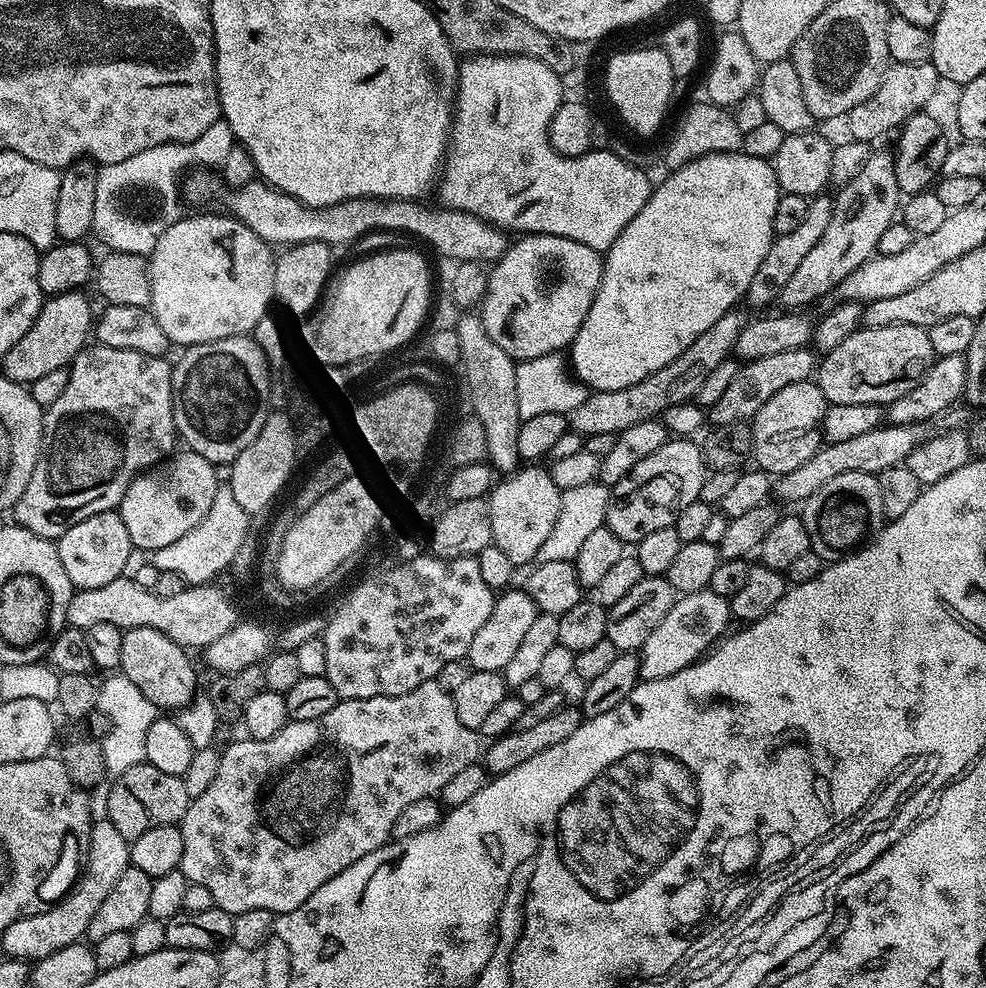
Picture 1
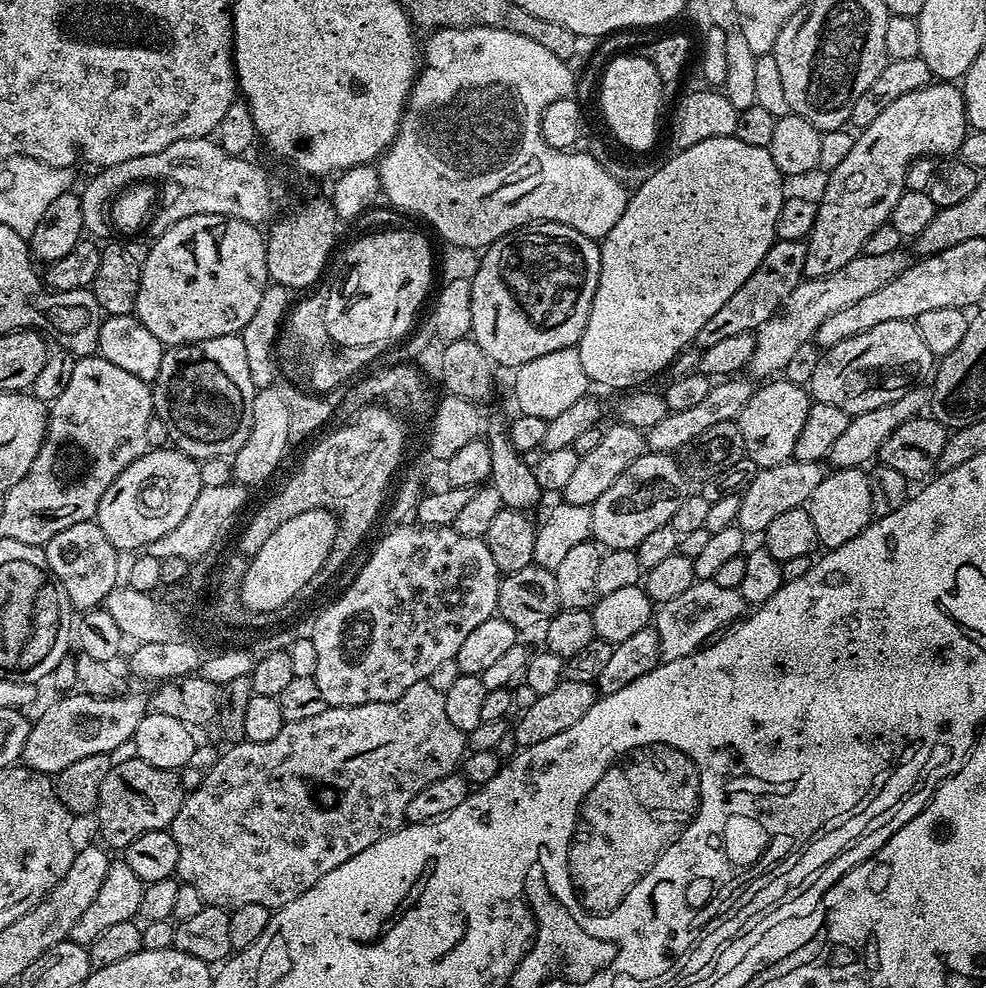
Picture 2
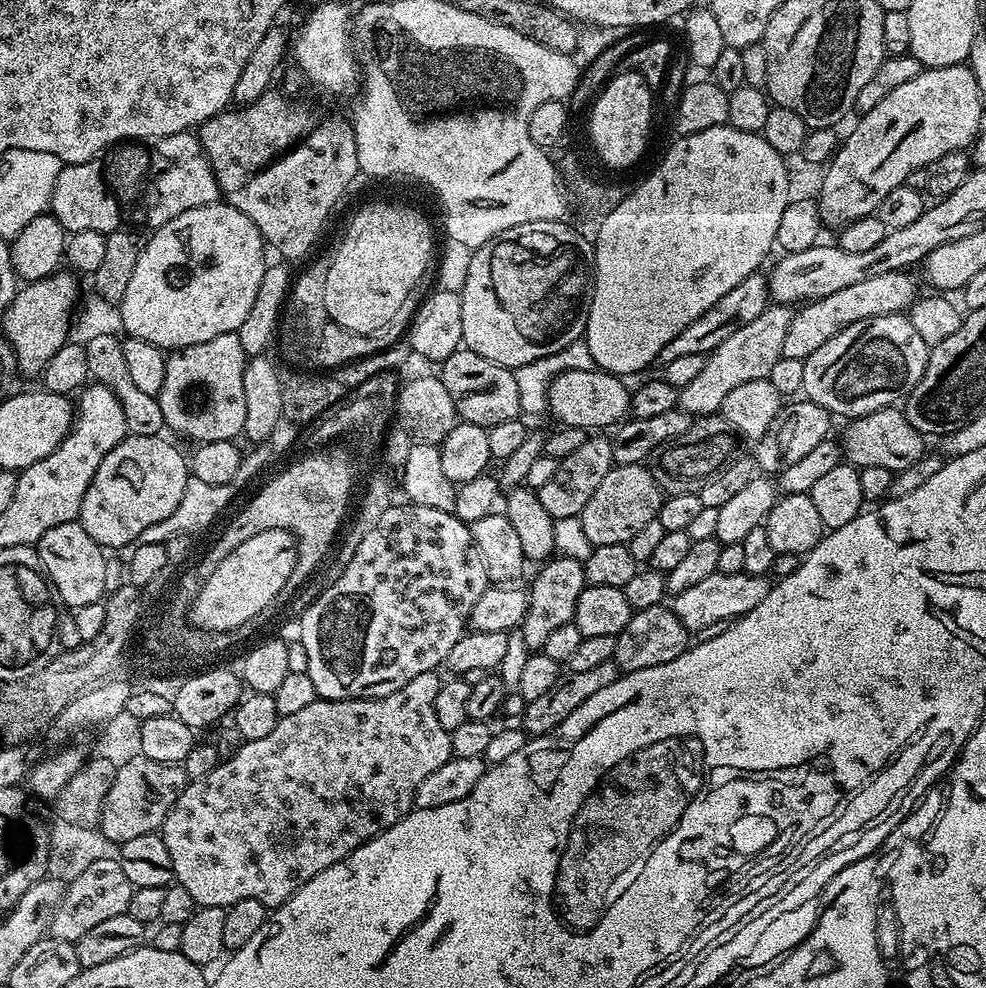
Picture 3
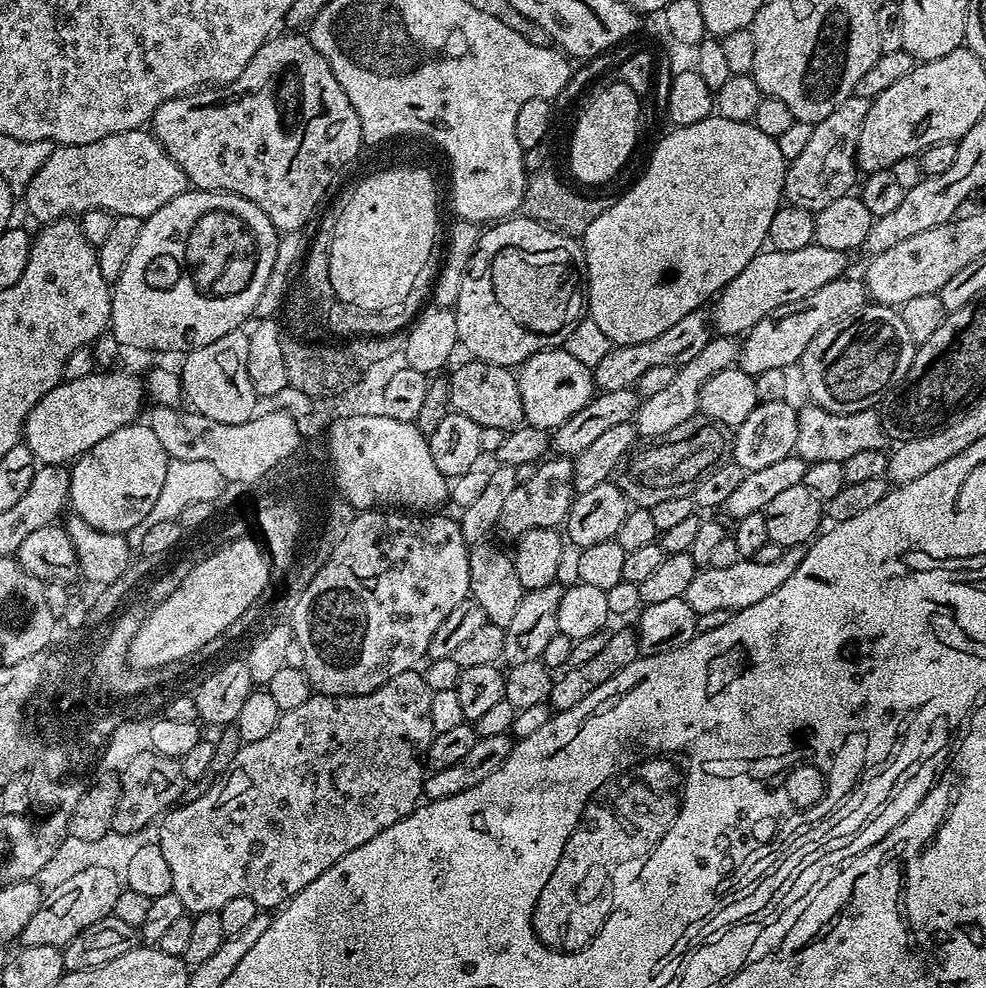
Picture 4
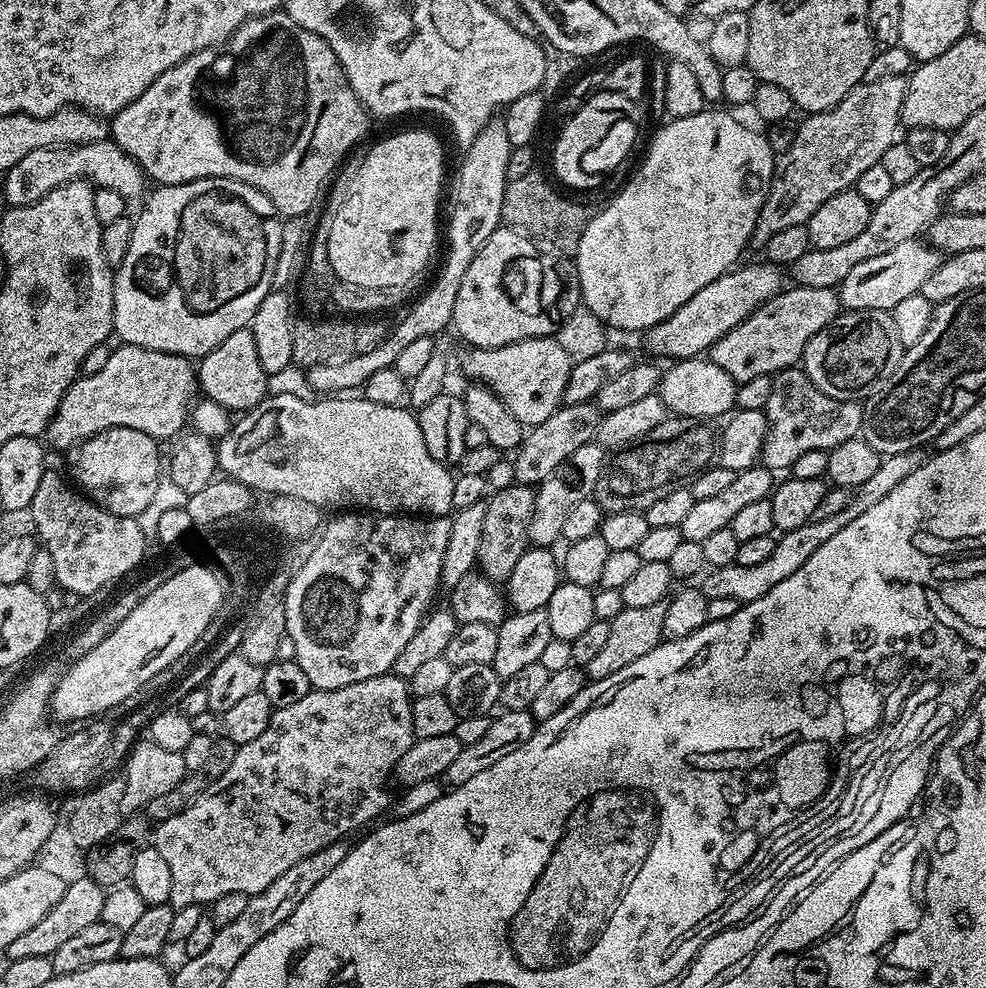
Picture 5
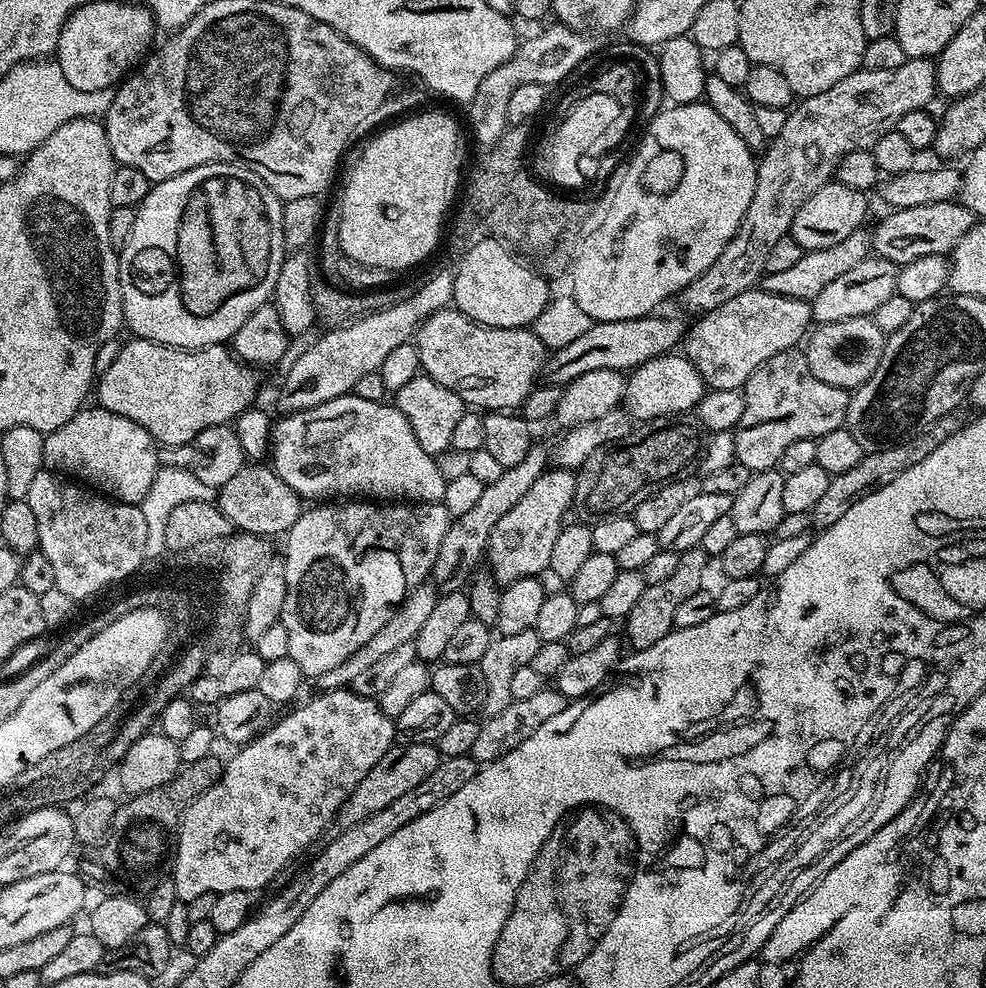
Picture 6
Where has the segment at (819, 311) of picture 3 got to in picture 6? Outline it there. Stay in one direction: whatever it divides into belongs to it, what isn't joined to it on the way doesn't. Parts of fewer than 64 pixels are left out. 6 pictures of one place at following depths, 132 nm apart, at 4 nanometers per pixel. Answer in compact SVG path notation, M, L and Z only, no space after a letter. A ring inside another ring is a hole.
M757 286L748 291L738 294L738 298L730 298L730 302L722 302L718 310L710 310L703 313L699 318L693 319L682 341L683 355L695 366L698 374L704 380L709 389L734 390L743 389L744 384L774 354L782 354L786 350L796 348L797 345L809 335L813 327L812 306L807 300L798 298L786 298L765 292L763 287Z

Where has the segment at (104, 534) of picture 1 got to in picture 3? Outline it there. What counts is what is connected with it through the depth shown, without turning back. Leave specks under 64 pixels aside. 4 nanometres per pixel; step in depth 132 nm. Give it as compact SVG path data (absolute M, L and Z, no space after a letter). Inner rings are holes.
M76 520L46 530L46 534L42 534L42 538L34 547L59 603L68 607L65 609L75 610L105 599L104 587L108 584L105 549L101 548L98 542L94 542L94 538L90 538L90 534L86 534L84 527Z

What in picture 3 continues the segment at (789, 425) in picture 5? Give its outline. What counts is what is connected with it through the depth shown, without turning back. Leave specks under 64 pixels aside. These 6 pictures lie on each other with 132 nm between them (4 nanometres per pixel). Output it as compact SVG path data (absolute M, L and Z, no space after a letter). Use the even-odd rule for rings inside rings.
M893 406L874 410L865 416L858 416L847 421L842 439L842 456L847 463L857 468L866 466L886 466L894 474L906 470L906 466L914 466L926 454L926 437L924 433L914 430L904 417L899 407Z

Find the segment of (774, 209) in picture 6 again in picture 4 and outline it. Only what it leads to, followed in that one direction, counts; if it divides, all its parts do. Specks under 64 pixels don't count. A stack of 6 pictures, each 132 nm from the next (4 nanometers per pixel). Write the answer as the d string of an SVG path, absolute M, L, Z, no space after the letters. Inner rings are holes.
M854 94L846 98L846 102L842 102L834 114L812 125L809 145L802 150L802 154L798 154L798 158L790 161L784 173L784 200L787 203L815 214L830 206L830 202L853 191L858 180L856 151L860 148L860 135L869 103L866 98Z

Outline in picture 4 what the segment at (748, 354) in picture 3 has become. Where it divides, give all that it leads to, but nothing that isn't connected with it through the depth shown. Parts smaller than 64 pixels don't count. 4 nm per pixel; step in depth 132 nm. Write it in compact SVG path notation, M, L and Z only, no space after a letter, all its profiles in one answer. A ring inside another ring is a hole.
M716 336L709 340L708 345L699 352L698 358L694 358L689 364L677 367L674 378L665 388L658 390L658 394L650 394L641 399L634 417L637 433L644 438L666 434L668 431L674 430L674 426L697 415L700 407L700 391L704 383L710 378L714 378L714 374L733 367L737 360L738 344L733 337Z

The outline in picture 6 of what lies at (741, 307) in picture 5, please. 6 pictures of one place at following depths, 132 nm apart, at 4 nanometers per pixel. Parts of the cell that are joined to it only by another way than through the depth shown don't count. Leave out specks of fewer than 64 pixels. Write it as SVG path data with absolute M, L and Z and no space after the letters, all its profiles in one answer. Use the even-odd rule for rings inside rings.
M649 314L630 318L629 320L601 320L594 322L582 338L569 342L567 346L555 349L545 359L543 379L549 384L563 386L569 384L578 374L586 374L586 370L614 370L624 372L637 368L648 360L659 356L667 356L672 348L681 343L686 335L686 320L683 315L660 316Z

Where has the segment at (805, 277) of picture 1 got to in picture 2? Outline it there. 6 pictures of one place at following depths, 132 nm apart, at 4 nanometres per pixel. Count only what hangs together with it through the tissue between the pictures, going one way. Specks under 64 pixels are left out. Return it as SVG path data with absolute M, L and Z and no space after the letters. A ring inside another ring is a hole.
M933 82L924 88L910 90L910 94L902 94L902 98L894 98L894 102L890 102L890 106L886 106L886 110L882 110L882 114L878 114L878 118L874 118L874 122L870 122L870 126L866 126L853 139L850 154L846 154L846 158L842 158L842 162L838 162L836 169L827 177L828 185L825 186L824 193L818 196L814 230L806 241L808 249L805 277L813 280L829 276L834 274L834 270L846 266L846 262L861 255L866 246L866 238L870 238L870 234L874 234L880 224L889 223L894 202L898 202L898 198L906 190L904 175L908 167L919 156L944 158L949 154L959 153L969 131L964 93L955 83Z

